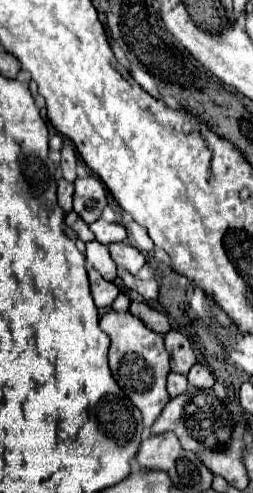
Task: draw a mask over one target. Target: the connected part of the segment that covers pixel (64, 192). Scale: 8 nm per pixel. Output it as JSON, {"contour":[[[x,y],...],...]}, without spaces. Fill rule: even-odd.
{"contour":[[[65,179],[57,181],[57,199],[59,205],[65,213],[69,213],[73,209],[73,183],[67,183]]]}

